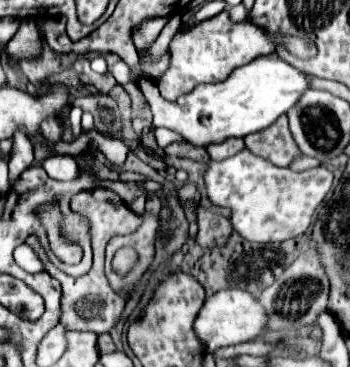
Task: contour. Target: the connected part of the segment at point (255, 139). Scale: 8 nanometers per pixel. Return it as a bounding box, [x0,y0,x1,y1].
[245,114,299,166]

